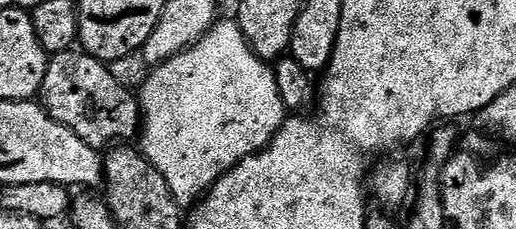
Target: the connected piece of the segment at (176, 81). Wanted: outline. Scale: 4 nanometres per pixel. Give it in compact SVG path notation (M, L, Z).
M219 18L200 40L190 48L169 58L164 64L158 65L143 82L141 87L141 141L143 140L141 151L147 161L155 167L157 174L161 174L161 178L165 178L165 182L178 204L194 206L207 195L207 189L212 188L233 166L237 166L242 160L252 156L254 152L262 152L271 143L274 136L279 133L280 126L284 120L288 119L288 116L289 110L284 106L281 94L277 90L274 67L251 49L234 19L223 20L223 18Z

